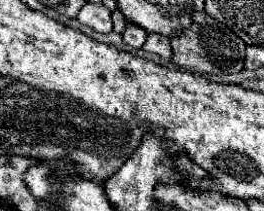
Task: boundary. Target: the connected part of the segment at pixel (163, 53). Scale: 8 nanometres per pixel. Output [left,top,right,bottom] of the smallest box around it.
[143,33,171,61]

